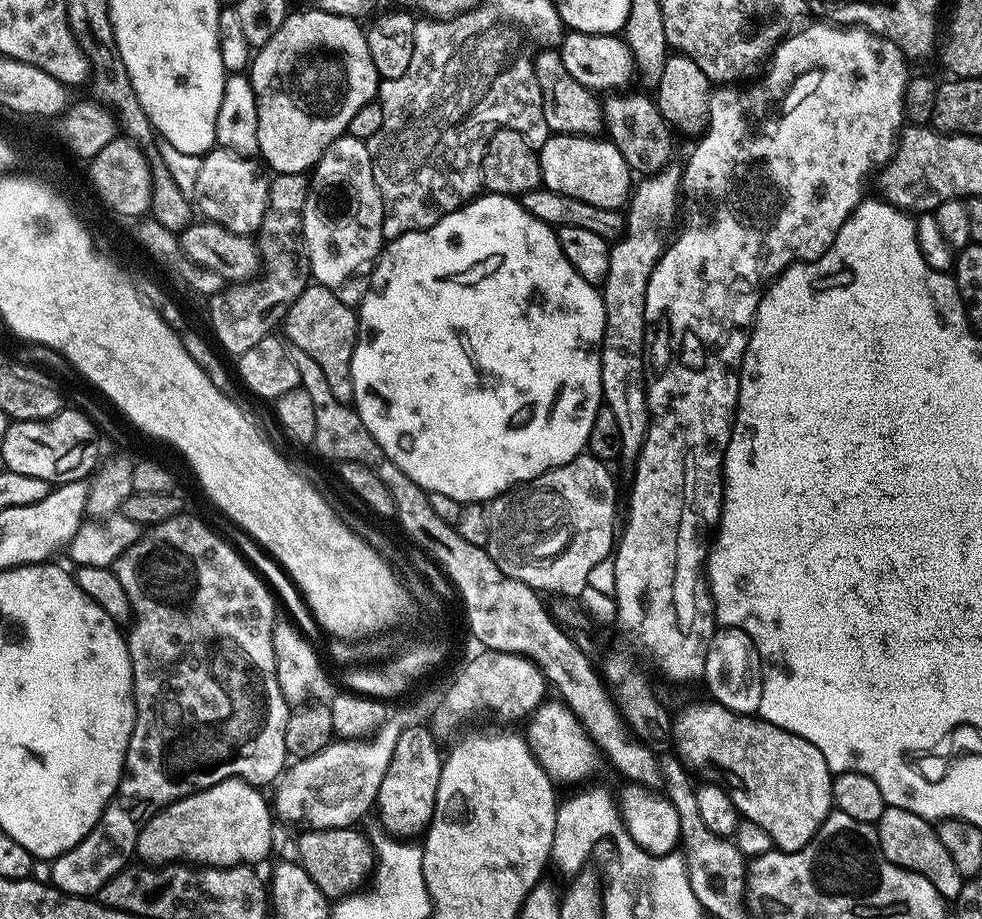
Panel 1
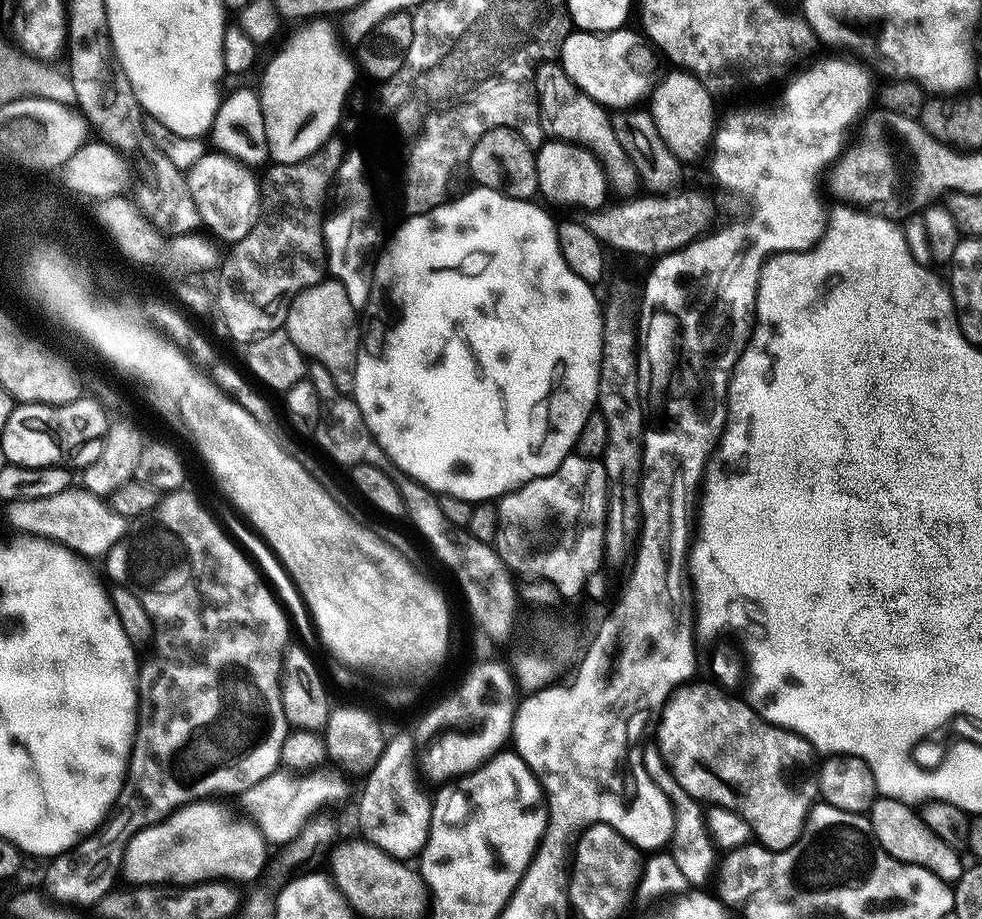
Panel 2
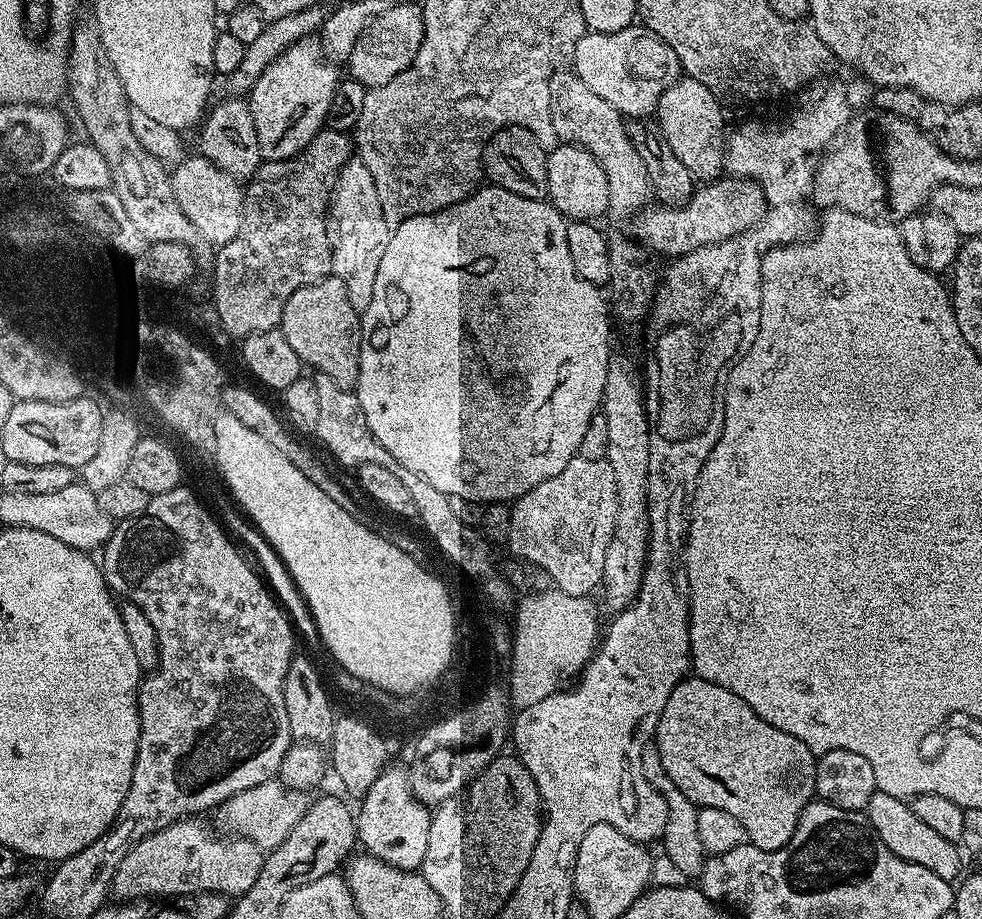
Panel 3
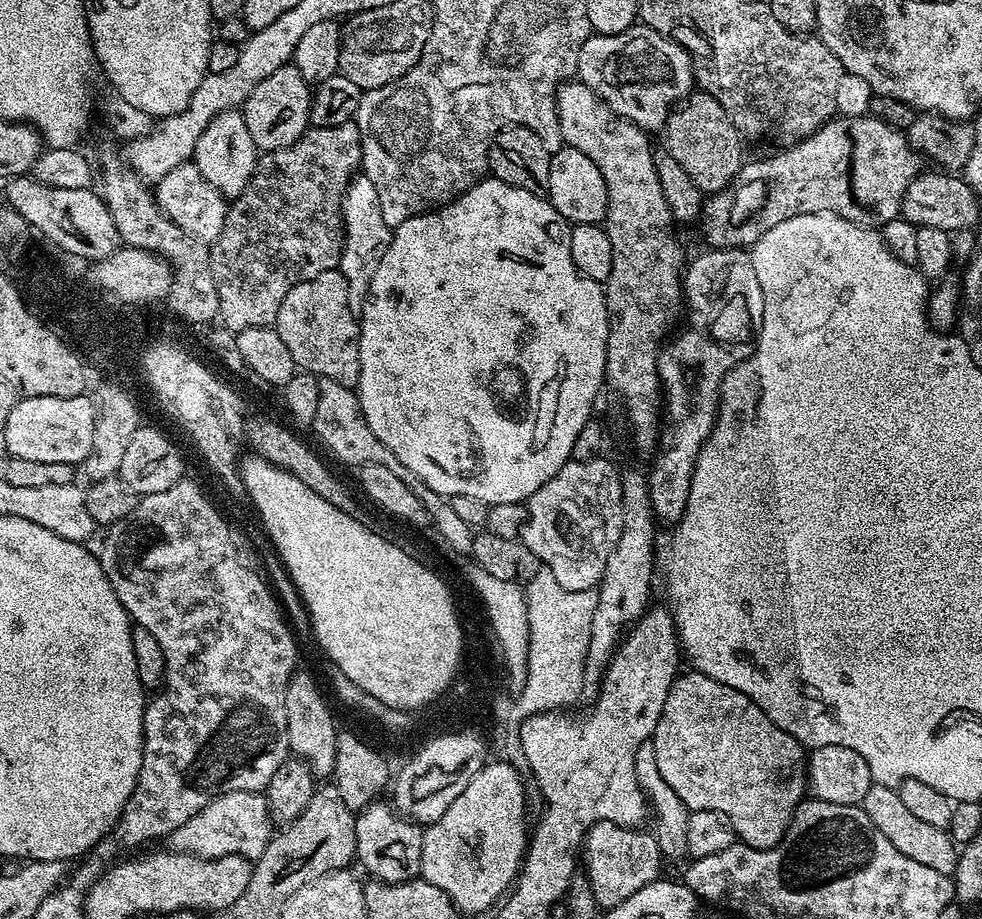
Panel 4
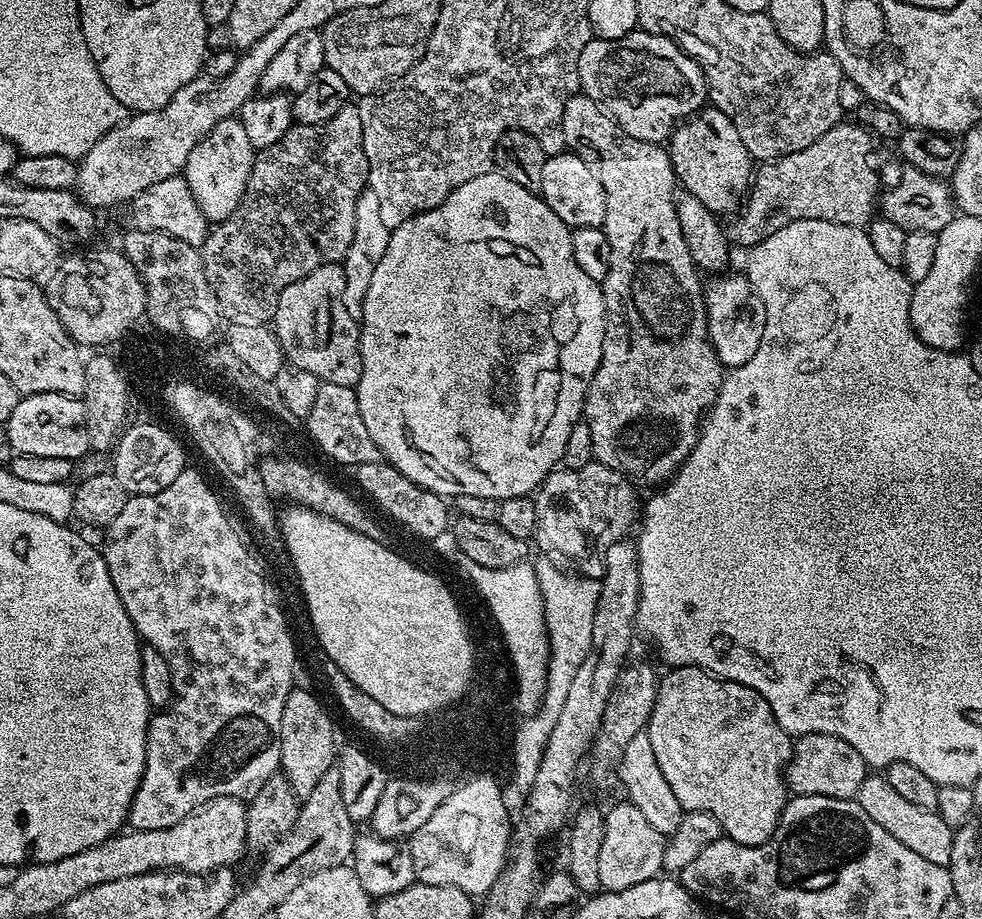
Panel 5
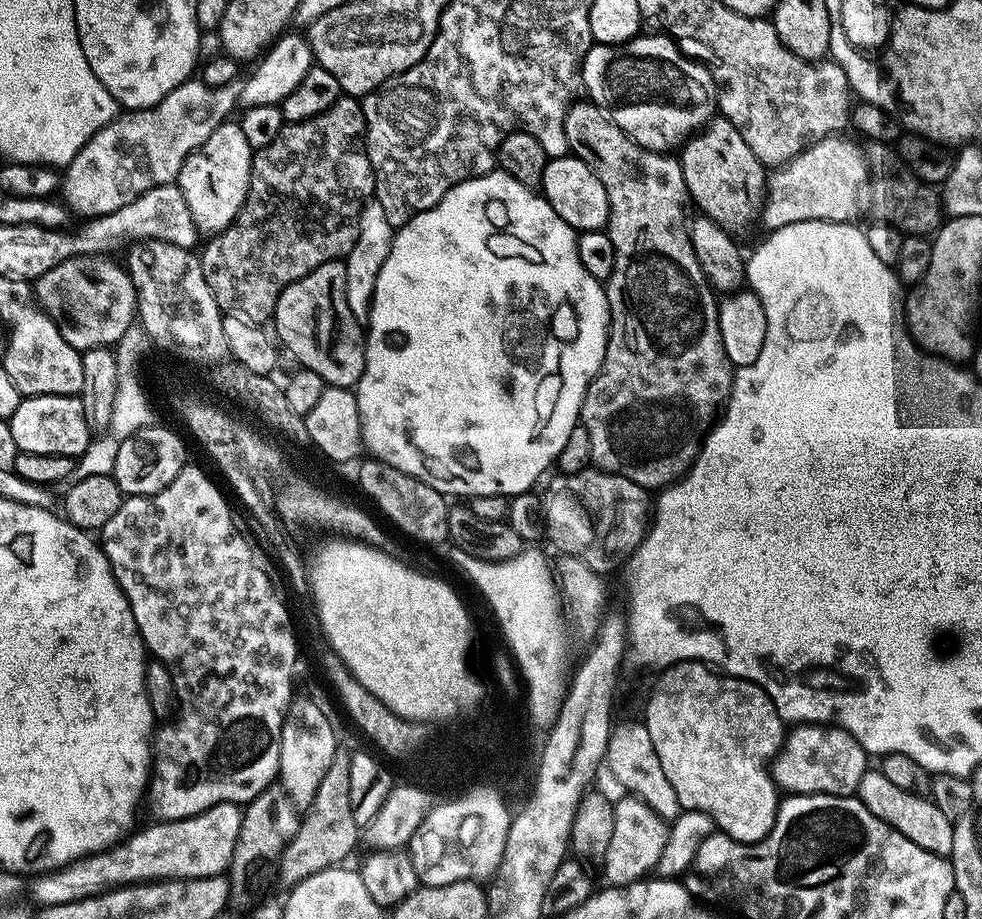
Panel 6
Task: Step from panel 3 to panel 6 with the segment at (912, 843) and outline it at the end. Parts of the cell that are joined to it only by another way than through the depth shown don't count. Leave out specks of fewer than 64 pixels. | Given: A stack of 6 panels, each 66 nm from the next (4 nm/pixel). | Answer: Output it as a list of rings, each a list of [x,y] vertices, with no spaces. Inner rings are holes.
[[[882,770],[864,772],[854,795],[863,802],[866,810],[870,810],[870,814],[874,814],[874,818],[882,818],[882,822],[898,830],[898,834],[906,834],[906,838],[922,846],[922,850],[930,850],[930,854],[945,858],[951,857],[954,846],[953,817],[942,814],[942,810],[938,810],[927,795],[919,796],[910,790],[901,790],[899,786],[894,786],[894,782],[887,780]]]

